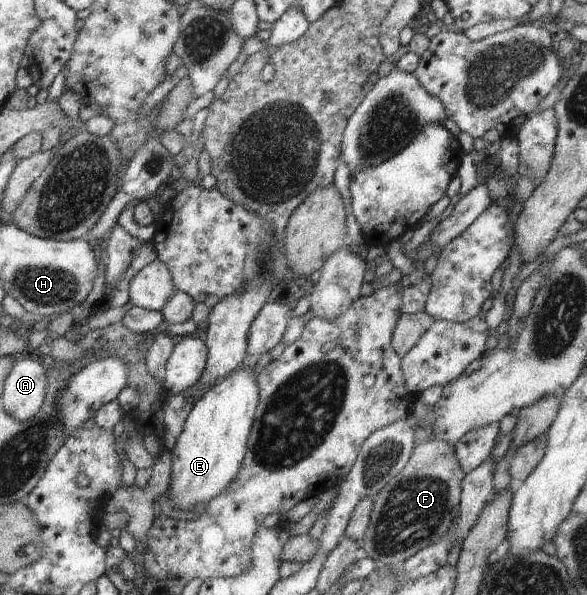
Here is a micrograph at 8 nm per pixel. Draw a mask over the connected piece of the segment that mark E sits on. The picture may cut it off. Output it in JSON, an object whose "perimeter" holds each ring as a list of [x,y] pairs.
{"perimeter":[[[253,369],[231,372],[227,379],[214,385],[195,401],[183,431],[171,449],[172,467],[168,498],[173,506],[191,511],[197,503],[207,505],[237,475],[247,451],[254,411],[258,402],[258,383]]]}

